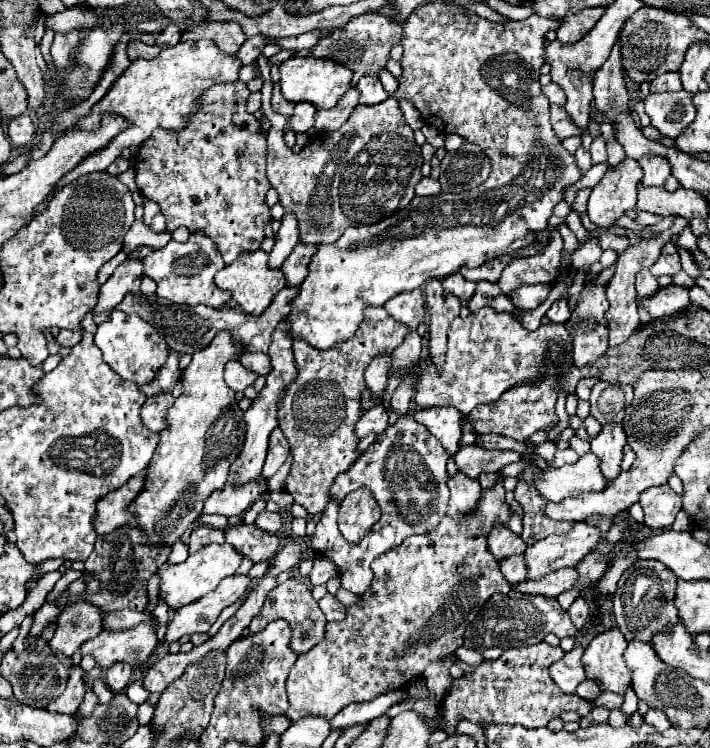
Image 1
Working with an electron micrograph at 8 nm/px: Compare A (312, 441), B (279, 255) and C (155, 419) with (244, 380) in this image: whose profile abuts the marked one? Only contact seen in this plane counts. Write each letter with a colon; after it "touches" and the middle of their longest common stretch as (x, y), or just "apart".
A: apart
B: apart
C: apart

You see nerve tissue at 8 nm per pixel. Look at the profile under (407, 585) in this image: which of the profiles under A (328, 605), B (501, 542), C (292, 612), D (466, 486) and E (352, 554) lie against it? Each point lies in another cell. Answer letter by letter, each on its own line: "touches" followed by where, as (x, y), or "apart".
A: touches (341, 619)
B: touches (487, 541)
C: touches (317, 643)
D: touches (469, 511)
E: touches (396, 547)

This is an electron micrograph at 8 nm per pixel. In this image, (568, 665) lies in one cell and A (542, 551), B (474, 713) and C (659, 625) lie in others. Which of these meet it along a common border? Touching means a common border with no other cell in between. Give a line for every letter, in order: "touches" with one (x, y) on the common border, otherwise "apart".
A: apart
B: touches (554, 680)
C: apart

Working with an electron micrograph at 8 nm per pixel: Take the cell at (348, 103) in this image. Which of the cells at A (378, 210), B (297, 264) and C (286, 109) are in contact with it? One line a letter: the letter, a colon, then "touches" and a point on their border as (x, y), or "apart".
A: touches (342, 124)
B: apart
C: apart

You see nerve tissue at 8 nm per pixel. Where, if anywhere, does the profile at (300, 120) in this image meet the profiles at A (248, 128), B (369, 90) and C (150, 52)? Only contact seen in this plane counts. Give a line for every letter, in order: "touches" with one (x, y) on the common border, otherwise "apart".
A: apart
B: apart
C: apart

